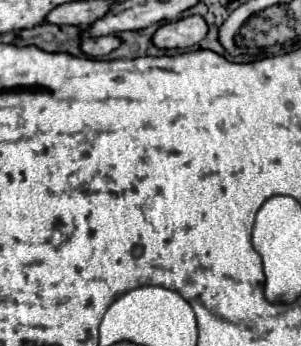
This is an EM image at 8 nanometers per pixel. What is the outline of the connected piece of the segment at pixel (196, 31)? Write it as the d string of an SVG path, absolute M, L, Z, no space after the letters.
M188 16L188 18L180 18L176 22L168 22L162 24L154 36L152 36L152 44L158 48L190 48L194 44L198 44L204 36L206 36L208 28L206 22L202 20L202 16Z

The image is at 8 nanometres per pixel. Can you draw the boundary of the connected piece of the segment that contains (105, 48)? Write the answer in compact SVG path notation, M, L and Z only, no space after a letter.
M100 36L98 40L82 40L80 50L82 50L86 56L98 58L98 56L106 56L108 52L116 50L118 44L120 44L120 40L118 40L116 36Z

